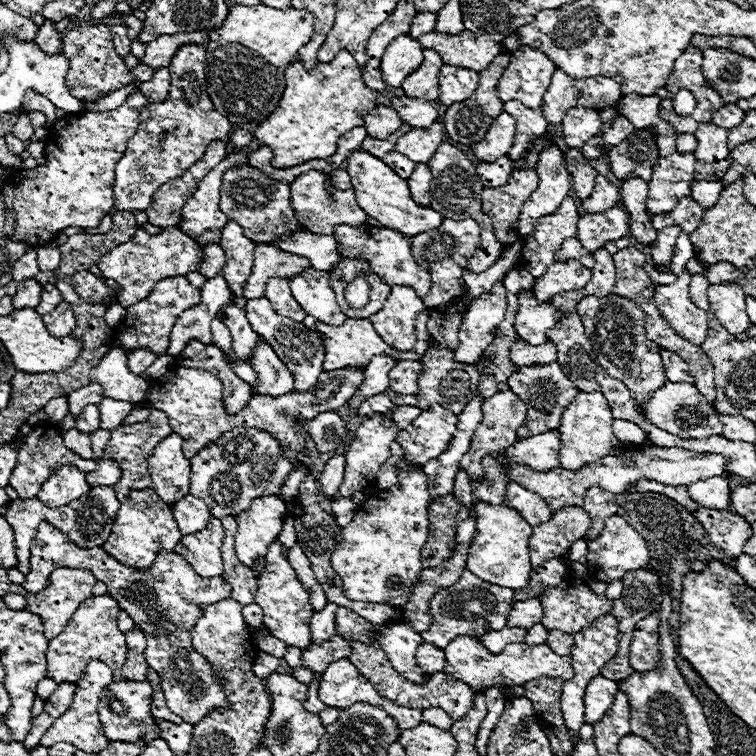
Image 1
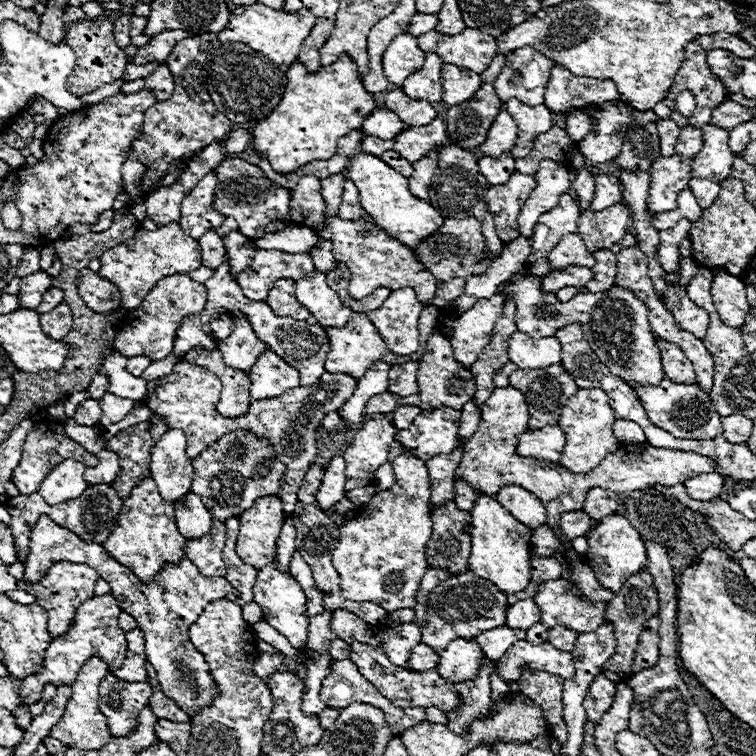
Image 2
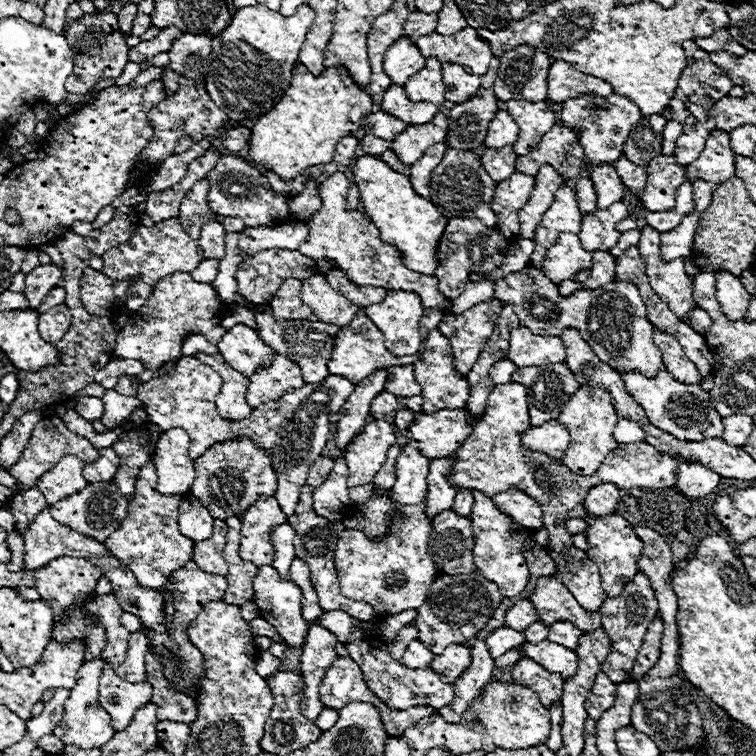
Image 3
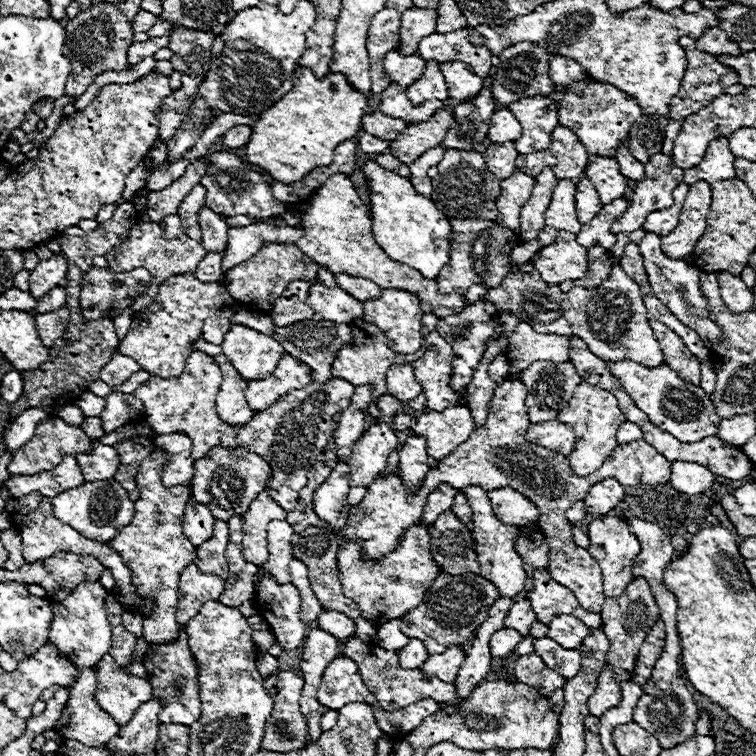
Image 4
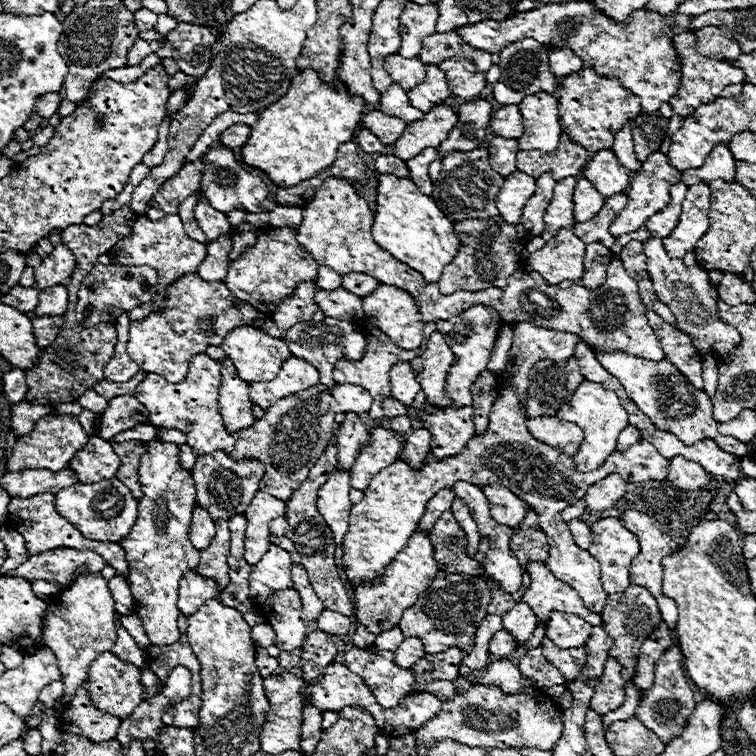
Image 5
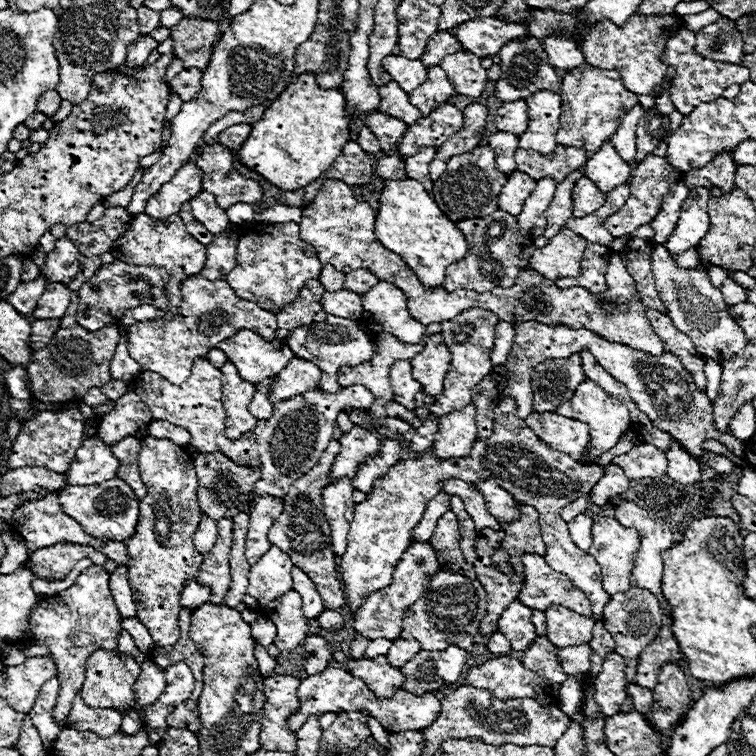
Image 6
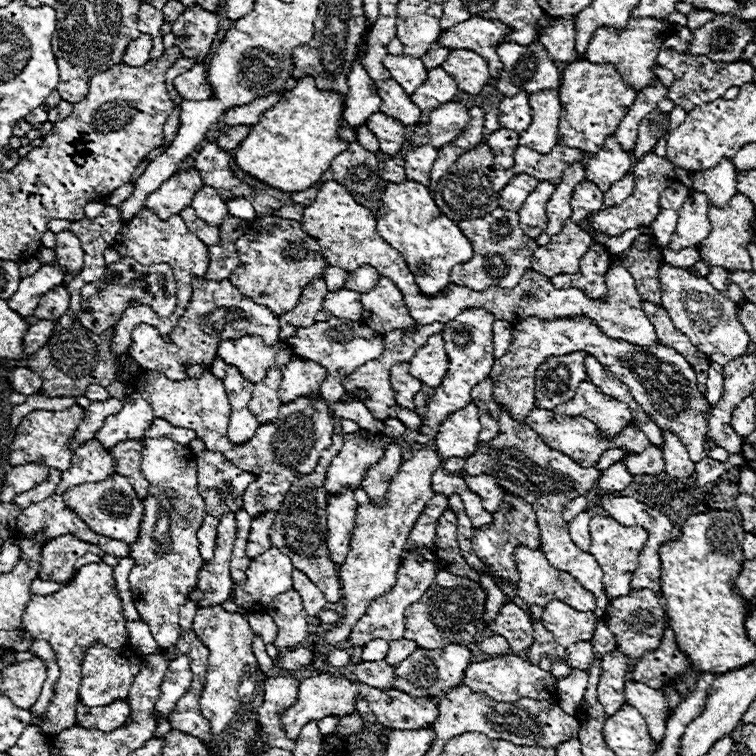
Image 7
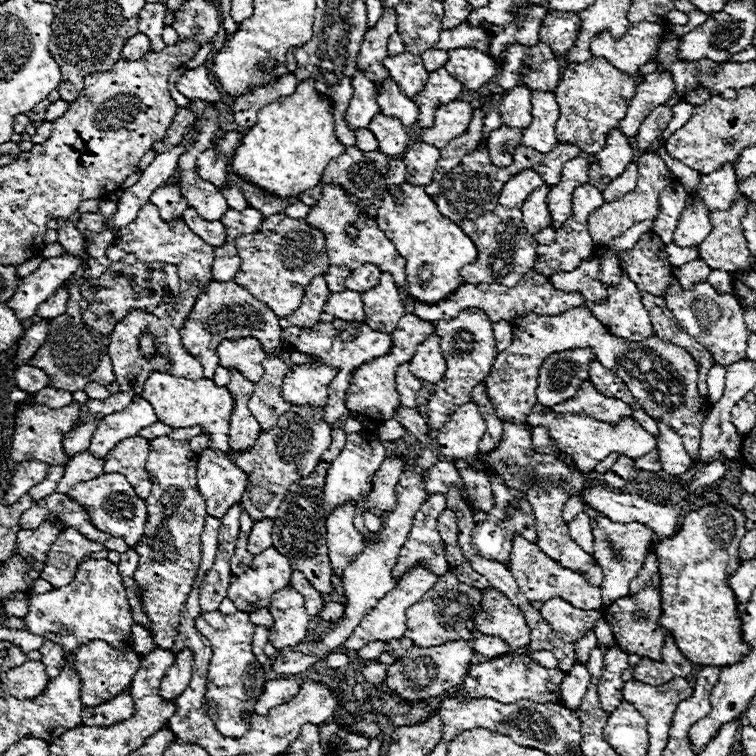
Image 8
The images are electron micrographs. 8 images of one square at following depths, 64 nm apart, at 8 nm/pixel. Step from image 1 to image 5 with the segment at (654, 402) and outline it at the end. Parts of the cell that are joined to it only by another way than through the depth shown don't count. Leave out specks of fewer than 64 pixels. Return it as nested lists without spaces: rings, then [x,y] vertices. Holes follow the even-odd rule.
[[[594,348],[594,356],[598,358],[598,362],[620,380],[620,384],[626,388],[630,400],[634,400],[634,404],[638,404],[638,408],[642,412],[646,412],[646,416],[652,420],[652,424],[656,428],[662,428],[664,432],[670,432],[674,436],[678,436],[678,440],[682,440],[682,444],[686,446],[694,446],[700,440],[714,440],[722,450],[744,458],[748,456],[748,448],[746,444],[742,444],[740,440],[734,440],[732,436],[724,436],[718,432],[718,422],[712,418],[712,402],[706,396],[704,390],[698,390],[690,384],[690,380],[678,372],[678,368],[674,368],[674,364],[670,360],[646,360],[646,358],[638,358],[634,354],[626,354],[622,350],[612,350],[612,352],[598,352]]]

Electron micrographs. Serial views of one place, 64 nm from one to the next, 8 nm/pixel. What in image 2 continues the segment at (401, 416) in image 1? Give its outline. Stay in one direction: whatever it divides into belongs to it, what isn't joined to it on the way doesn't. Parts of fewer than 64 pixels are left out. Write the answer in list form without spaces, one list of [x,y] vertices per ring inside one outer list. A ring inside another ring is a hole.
[[[400,406],[400,408],[396,408],[394,414],[392,414],[392,422],[394,422],[394,426],[396,426],[398,430],[408,428],[410,422],[414,422],[414,418],[418,416],[418,412],[422,412],[422,410],[416,408],[416,406]]]

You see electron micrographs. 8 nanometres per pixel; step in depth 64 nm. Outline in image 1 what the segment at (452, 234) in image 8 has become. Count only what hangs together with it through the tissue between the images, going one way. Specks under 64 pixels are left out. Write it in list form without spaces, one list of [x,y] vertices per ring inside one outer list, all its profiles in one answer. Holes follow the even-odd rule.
[[[352,152],[350,160],[346,164],[346,172],[352,178],[352,186],[356,190],[356,200],[362,206],[362,210],[372,216],[374,220],[378,220],[384,228],[396,230],[400,232],[406,240],[410,240],[416,234],[434,230],[442,224],[442,216],[432,210],[432,208],[424,208],[418,206],[408,192],[408,182],[402,180],[390,166],[386,166],[380,158],[368,154],[368,152]]]

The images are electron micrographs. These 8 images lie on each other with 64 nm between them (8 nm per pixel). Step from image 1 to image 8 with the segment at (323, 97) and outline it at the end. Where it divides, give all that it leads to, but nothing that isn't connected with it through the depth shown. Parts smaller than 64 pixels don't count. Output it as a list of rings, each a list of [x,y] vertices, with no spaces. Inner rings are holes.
[[[304,80],[296,92],[262,108],[258,122],[240,140],[232,156],[232,172],[266,194],[278,198],[294,198],[304,190],[318,186],[330,160],[344,154],[346,148],[334,136],[334,120],[330,102],[318,96],[314,82]]]

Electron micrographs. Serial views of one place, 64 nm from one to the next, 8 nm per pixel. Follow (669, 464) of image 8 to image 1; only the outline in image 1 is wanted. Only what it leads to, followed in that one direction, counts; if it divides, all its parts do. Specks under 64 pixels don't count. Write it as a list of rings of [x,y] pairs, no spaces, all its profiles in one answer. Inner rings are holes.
[[[712,476],[706,480],[698,480],[688,486],[688,492],[702,506],[730,510],[730,488],[724,476]]]

